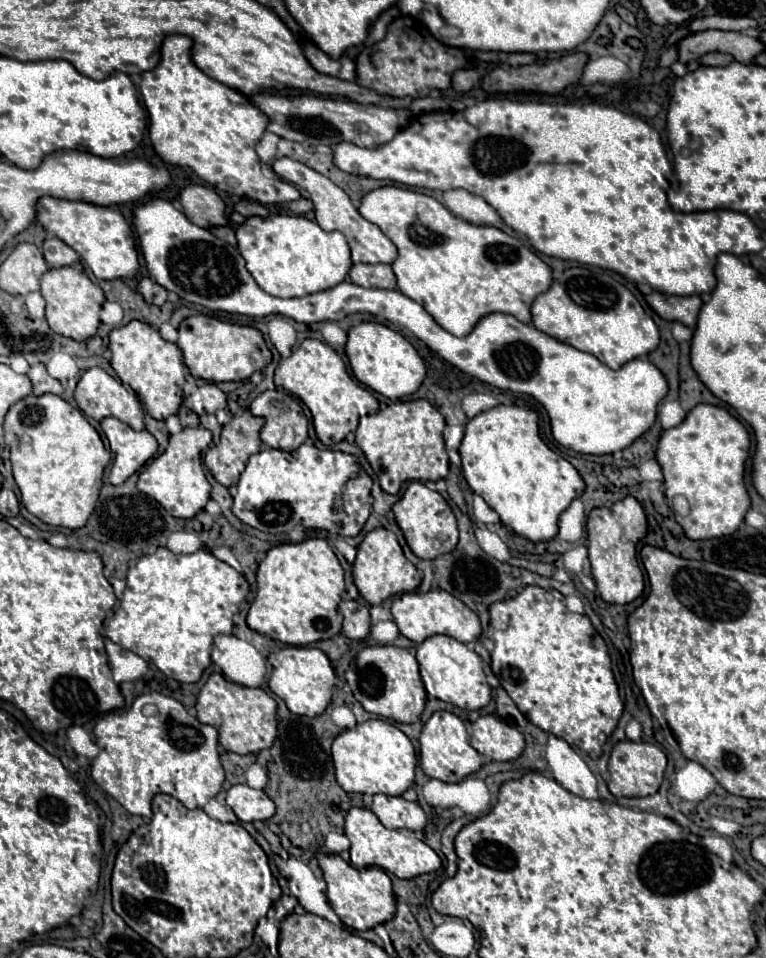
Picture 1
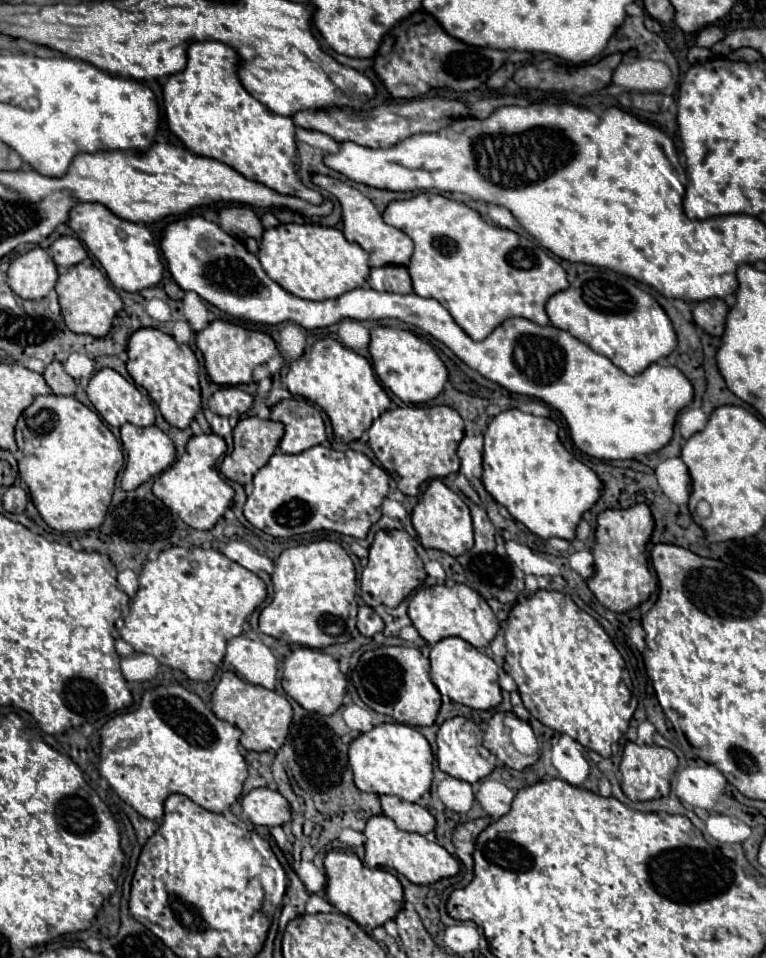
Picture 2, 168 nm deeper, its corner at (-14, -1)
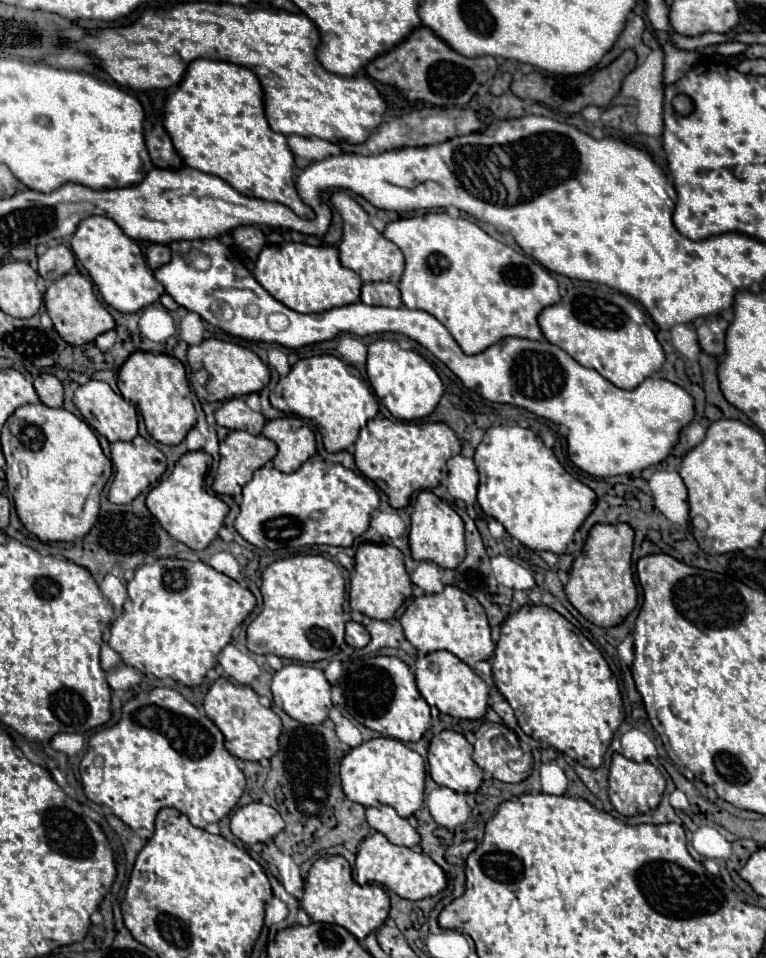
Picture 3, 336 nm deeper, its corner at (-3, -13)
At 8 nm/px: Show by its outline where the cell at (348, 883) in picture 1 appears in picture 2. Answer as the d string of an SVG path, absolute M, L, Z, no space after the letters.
M352 850L328 852L324 858L324 868L328 876L326 894L330 904L342 914L350 916L362 928L378 928L384 922L394 920L402 910L404 896L402 896L402 884L398 882L398 878L388 870L364 866Z

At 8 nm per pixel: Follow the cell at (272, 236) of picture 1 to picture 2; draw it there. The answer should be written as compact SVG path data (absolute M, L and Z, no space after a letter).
M280 224L266 228L260 240L258 258L264 272L286 292L304 300L328 300L350 292L366 282L370 272L368 252L348 242L338 228L310 224Z

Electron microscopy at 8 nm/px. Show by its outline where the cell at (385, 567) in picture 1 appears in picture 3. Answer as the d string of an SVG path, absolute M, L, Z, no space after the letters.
M359 544L355 554L355 572L351 576L349 602L351 608L375 618L375 620L391 620L391 616L411 598L411 578L403 564L403 554L389 544Z

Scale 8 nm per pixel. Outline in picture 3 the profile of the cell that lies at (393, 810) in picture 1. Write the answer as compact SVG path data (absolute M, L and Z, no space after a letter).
M381 806L381 808L367 808L365 810L365 818L367 818L367 824L385 834L387 840L391 844L397 844L397 846L417 846L419 844L419 834L415 828L409 826L409 822L405 818L401 818L391 806Z

